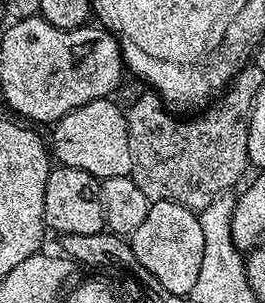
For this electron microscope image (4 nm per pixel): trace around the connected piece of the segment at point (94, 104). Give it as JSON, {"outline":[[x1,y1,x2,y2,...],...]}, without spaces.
{"outline":[[106,98,87,102,86,105,71,110,52,125,51,152,58,165,75,170,87,170,87,174,96,176,98,181,128,176,132,173,133,159,127,118,123,108,114,100]]}

